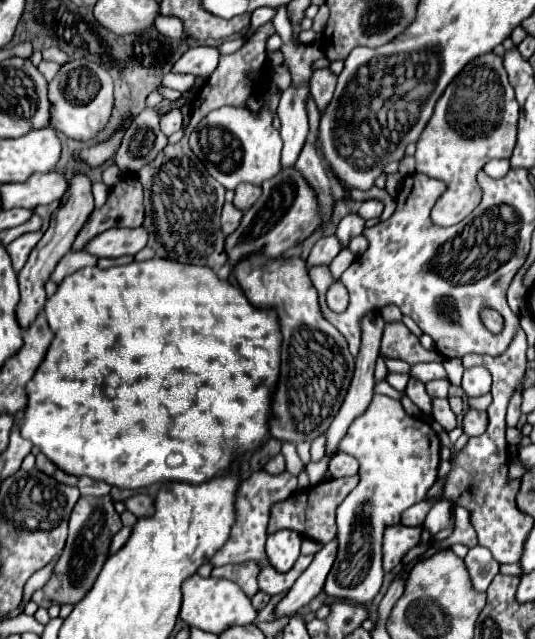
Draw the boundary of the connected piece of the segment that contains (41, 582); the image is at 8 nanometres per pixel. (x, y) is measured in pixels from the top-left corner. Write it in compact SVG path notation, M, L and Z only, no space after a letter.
M53 560L53 562L49 562L47 564L47 568L41 568L41 570L37 570L29 580L27 580L27 584L25 584L25 590L23 590L23 602L21 602L21 607L24 609L25 604L31 600L31 594L35 592L35 590L39 590L39 588L43 588L45 584L47 584L47 580L51 578L51 572L53 572L53 566L55 566L55 562L57 560Z

